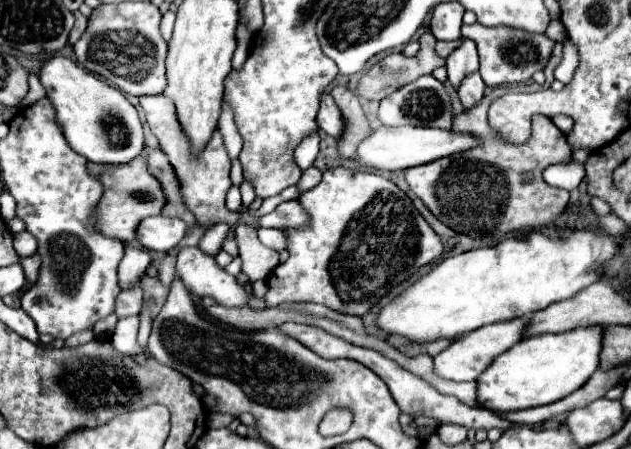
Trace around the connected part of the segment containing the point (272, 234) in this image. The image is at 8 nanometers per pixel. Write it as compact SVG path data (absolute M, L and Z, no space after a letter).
M259 228L257 234L259 234L259 240L261 240L265 246L269 246L269 248L273 248L273 250L277 250L277 252L287 250L287 240L285 240L287 236L285 236L285 232L281 232L281 230L277 230L277 228Z

